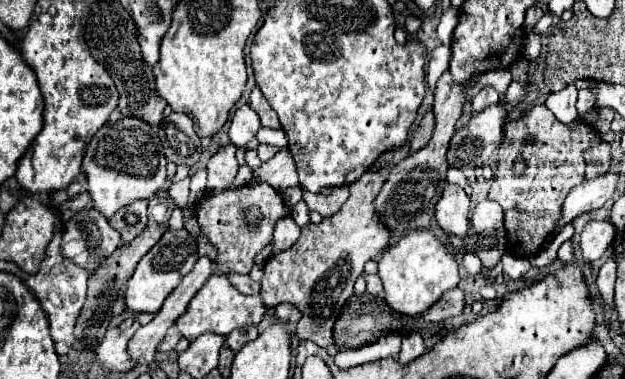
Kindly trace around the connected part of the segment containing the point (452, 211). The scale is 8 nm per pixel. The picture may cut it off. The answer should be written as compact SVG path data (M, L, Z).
M448 184L442 192L442 198L436 204L434 218L444 232L464 236L468 230L468 210L470 210L470 198L464 192L464 188Z

